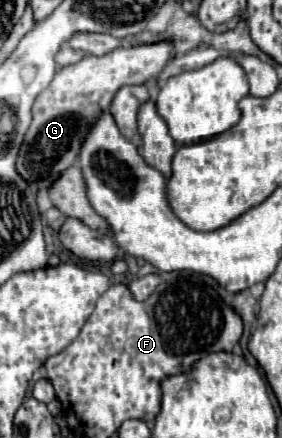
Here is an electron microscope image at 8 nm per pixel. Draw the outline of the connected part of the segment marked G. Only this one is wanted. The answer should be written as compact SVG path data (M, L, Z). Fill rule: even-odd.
M144 44L134 48L116 48L106 56L86 56L84 60L64 66L56 72L50 86L40 92L32 106L32 124L24 136L16 158L16 172L38 192L52 188L56 176L76 164L80 148L96 124L96 120L110 108L116 92L122 86L146 84L162 72L166 62L172 58L172 44Z

